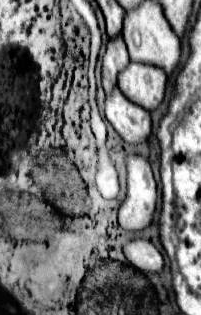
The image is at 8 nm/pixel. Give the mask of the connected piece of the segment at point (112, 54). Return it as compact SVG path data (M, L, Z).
M119 34L115 38L109 38L107 46L105 46L103 66L101 66L101 82L103 82L103 88L107 94L115 86L119 70L123 70L127 64L129 64L129 54L127 54L123 36Z

